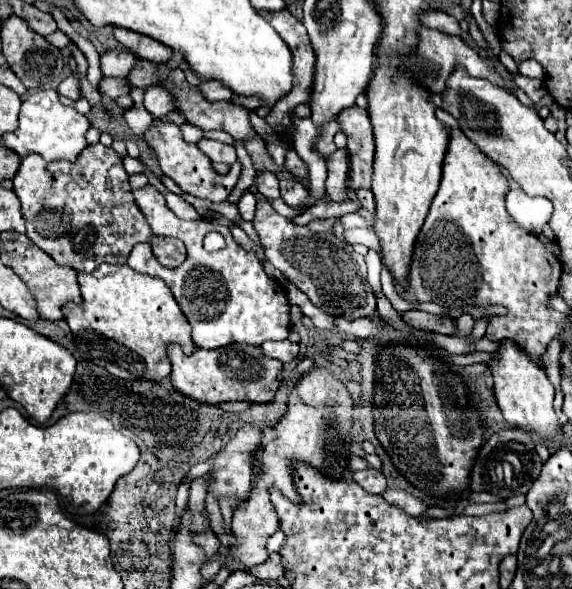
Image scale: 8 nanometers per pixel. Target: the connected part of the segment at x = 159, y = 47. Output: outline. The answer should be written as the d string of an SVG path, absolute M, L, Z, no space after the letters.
M112 27L112 29L114 29L114 37L118 39L118 43L122 43L128 51L132 51L140 59L148 59L152 63L166 63L172 55L170 47L166 47L164 43L152 37L138 35L136 31L122 29L122 27Z

